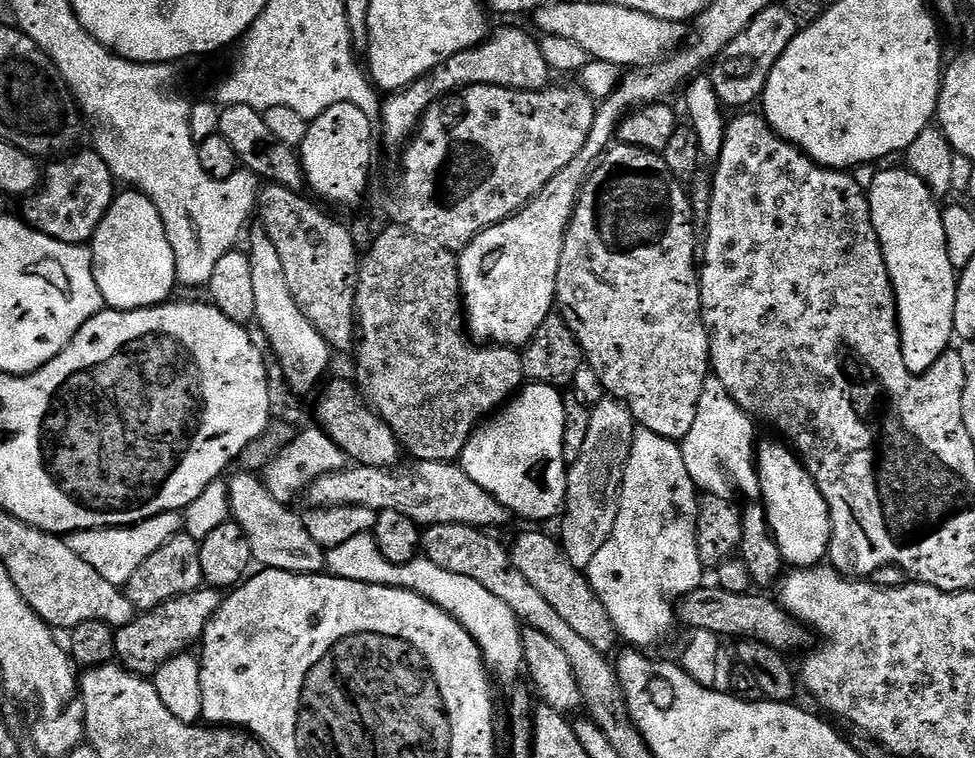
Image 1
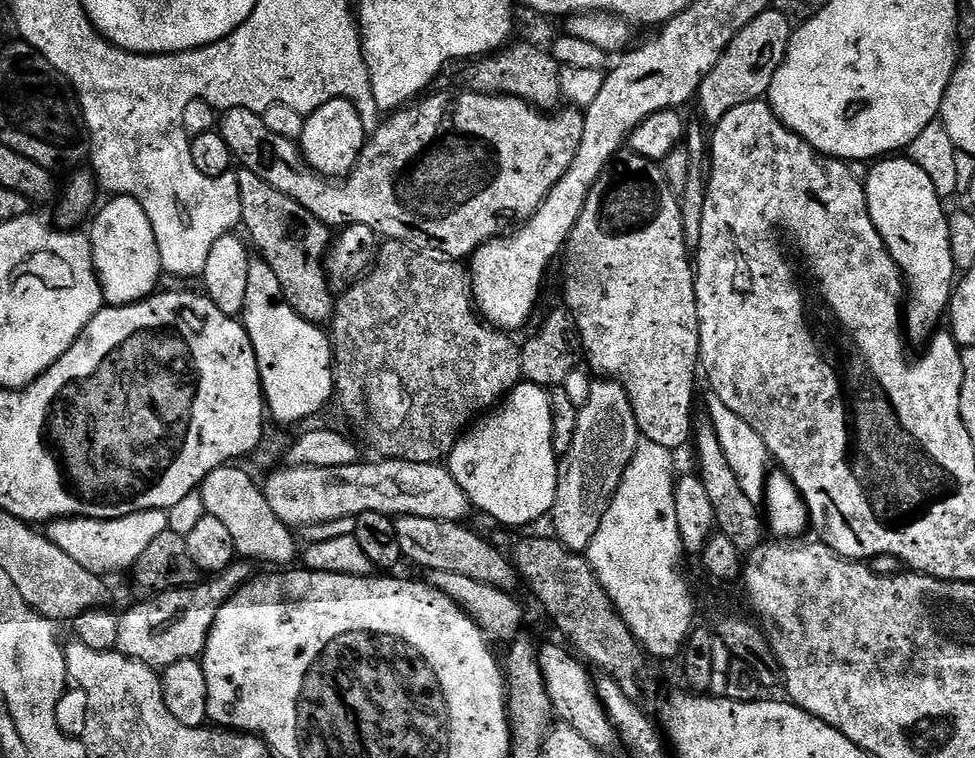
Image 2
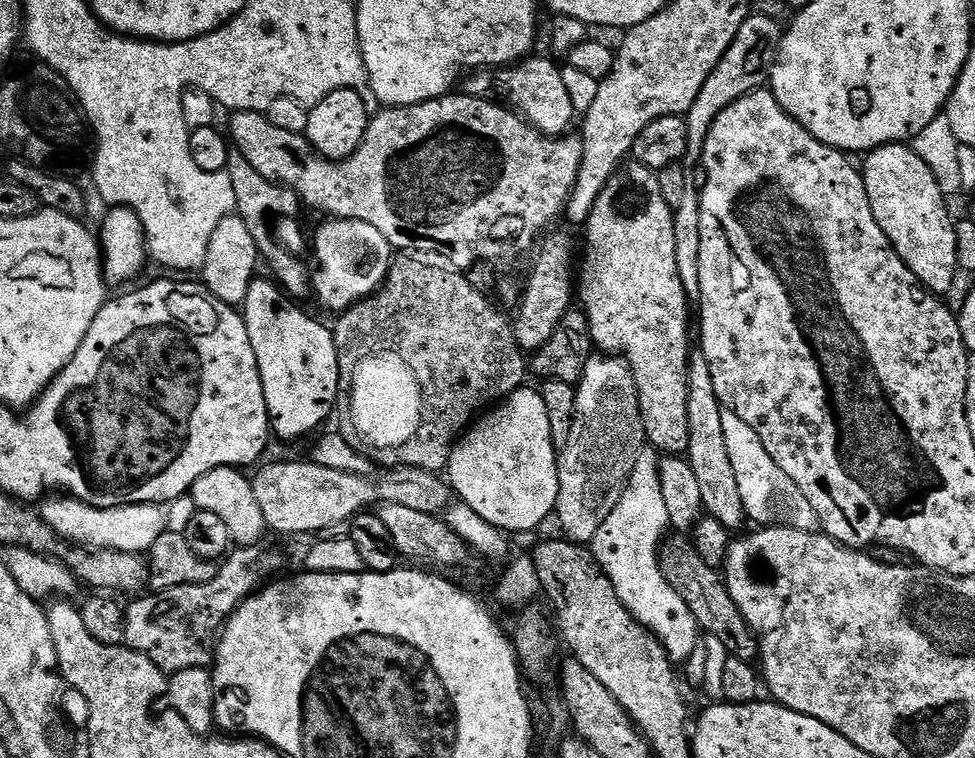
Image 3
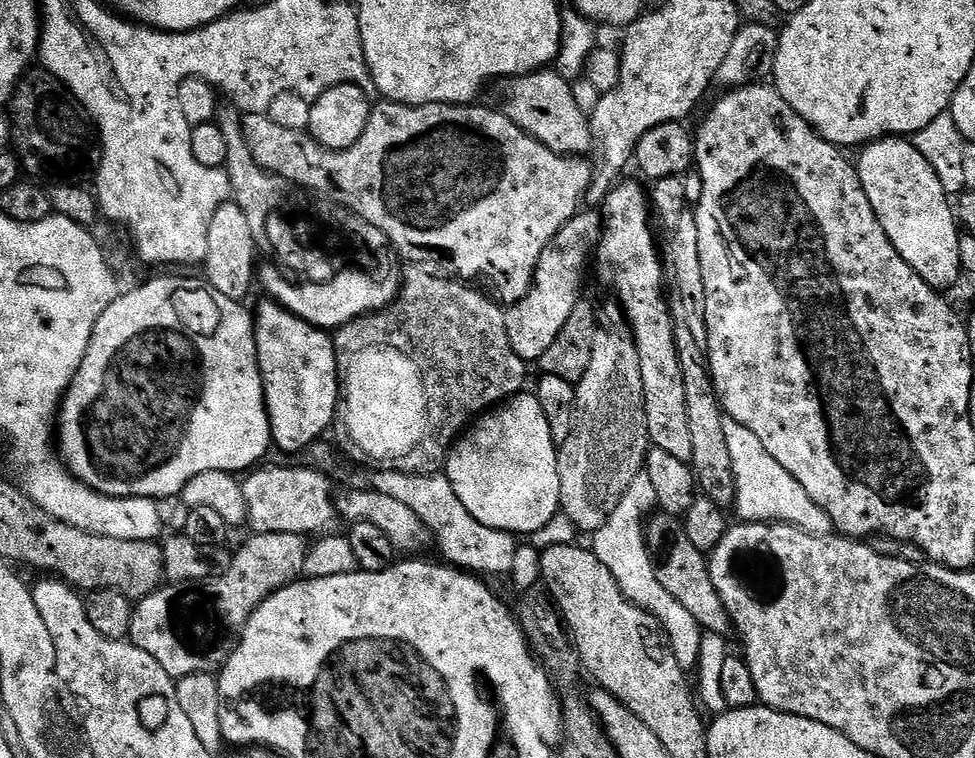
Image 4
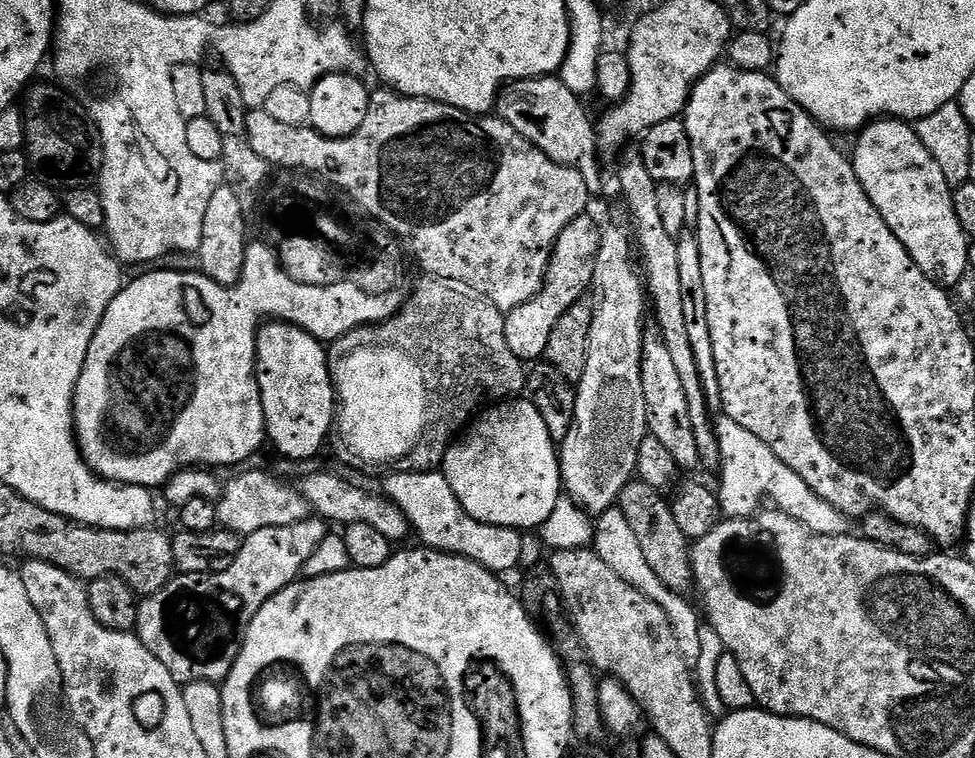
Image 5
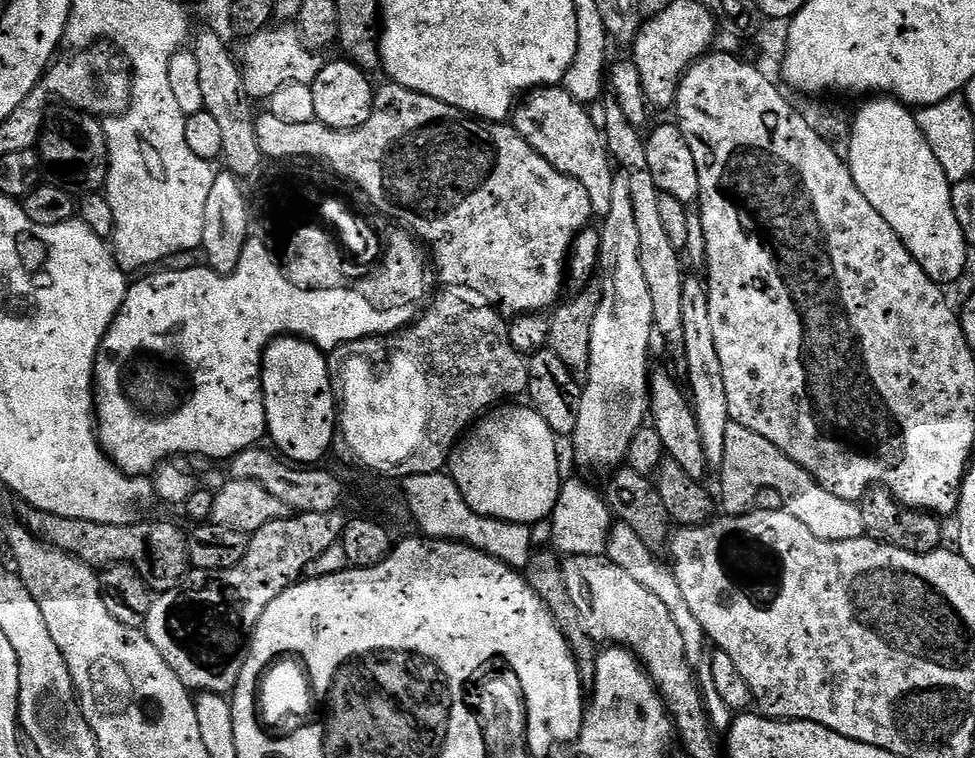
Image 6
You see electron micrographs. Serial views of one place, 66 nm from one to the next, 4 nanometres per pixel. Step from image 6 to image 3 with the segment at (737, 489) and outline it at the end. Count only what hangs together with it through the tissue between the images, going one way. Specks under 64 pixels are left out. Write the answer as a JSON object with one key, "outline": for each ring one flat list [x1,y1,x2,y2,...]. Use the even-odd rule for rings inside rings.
{"outline":[[727,410,722,414,722,431,726,434,730,463,734,465,734,475,738,477,738,490,742,490,742,506,746,506,748,520,756,526,783,526,815,533,820,528,820,522,818,514,814,514,814,506,810,506,806,494,802,494,802,490,786,478,778,462,766,454,766,446,762,446,758,434,754,434,754,430,750,430,738,414]]}

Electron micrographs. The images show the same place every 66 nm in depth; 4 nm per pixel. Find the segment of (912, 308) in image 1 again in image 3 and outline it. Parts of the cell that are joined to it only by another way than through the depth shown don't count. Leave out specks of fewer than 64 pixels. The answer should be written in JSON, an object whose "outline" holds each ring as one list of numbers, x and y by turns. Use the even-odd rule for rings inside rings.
{"outline":[[907,143,884,144,881,148,875,148,867,153,865,164,862,164,862,175,866,194,870,198,870,210,874,210,874,218,878,226,886,234,886,238,894,246,894,250,914,270,921,284,933,294,945,294,952,288,952,283,958,277,958,238,956,237,956,224,948,213,949,201,939,189,931,168,926,166]]}

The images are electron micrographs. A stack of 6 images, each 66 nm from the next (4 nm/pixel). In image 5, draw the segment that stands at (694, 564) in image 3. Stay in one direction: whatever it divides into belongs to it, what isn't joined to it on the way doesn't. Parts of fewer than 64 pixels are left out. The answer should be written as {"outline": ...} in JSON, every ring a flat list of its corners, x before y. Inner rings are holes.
{"outline":[[634,478,622,490,618,501,622,514,626,514,626,522,630,522,630,530,638,537,638,546,646,562,654,574,658,574,662,586,672,592,691,593,694,588,692,579,692,553,686,534,682,534,678,522,674,522,672,505,656,488,646,486,639,478]]}

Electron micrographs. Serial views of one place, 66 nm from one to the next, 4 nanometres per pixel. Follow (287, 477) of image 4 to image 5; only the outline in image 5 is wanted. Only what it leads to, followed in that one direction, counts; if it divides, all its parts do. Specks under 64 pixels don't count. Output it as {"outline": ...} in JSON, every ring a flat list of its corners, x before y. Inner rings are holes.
{"outline":[[271,471,244,472,225,483,218,501,216,518,221,529,234,532,243,538,258,530,266,530,270,526,294,526,298,522,309,519,308,499,303,492,289,486,283,479,277,478]]}

